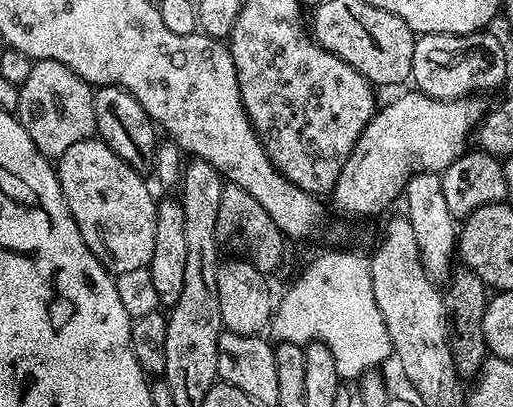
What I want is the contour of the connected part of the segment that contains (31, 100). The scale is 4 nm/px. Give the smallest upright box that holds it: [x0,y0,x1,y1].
[18,60,95,157]

